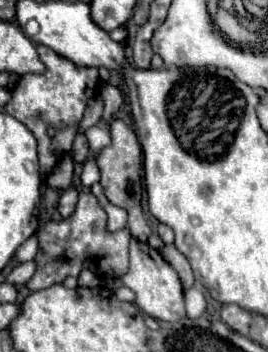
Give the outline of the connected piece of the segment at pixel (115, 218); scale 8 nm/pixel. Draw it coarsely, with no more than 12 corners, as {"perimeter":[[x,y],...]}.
{"perimeter":[[93,184],[91,192],[105,208],[109,232],[127,226],[127,212],[105,198],[101,184]]}

